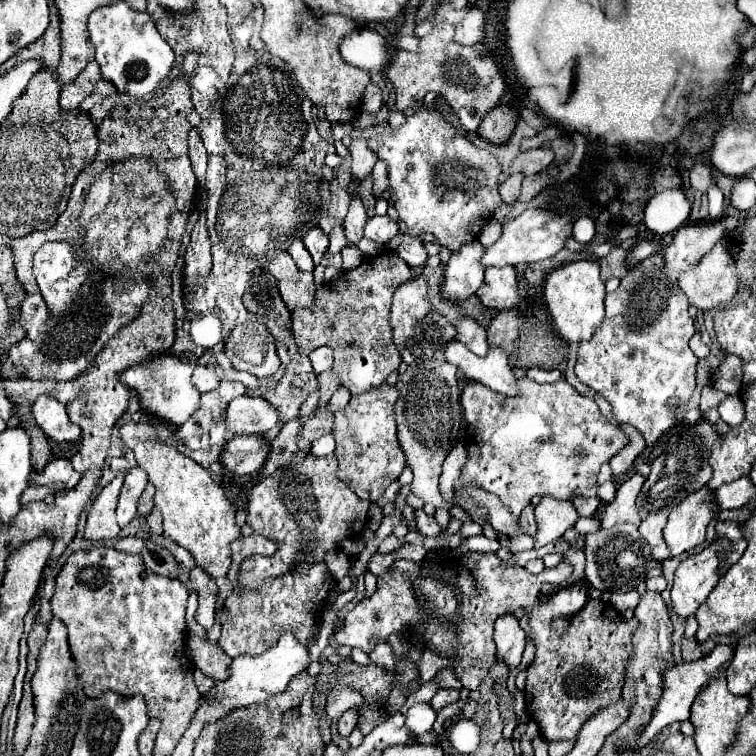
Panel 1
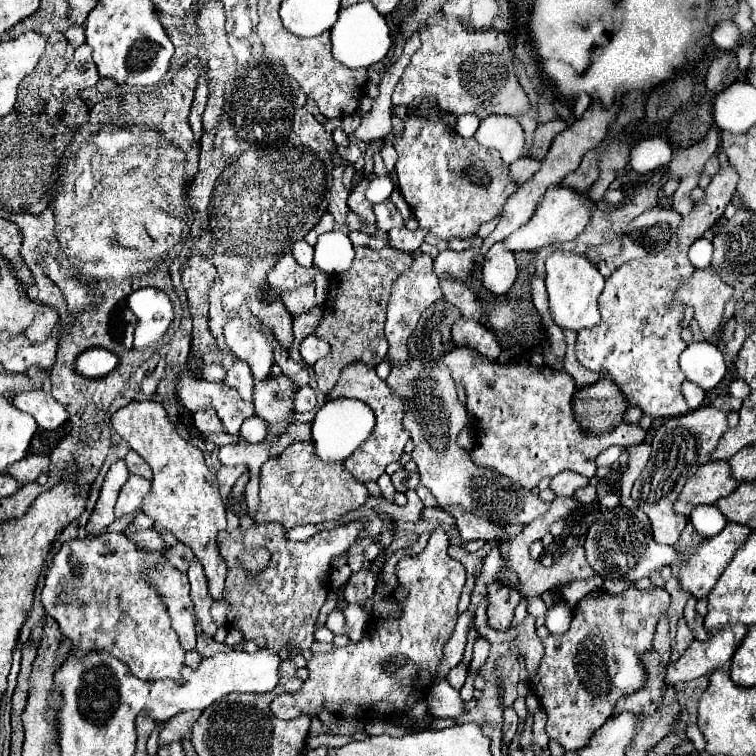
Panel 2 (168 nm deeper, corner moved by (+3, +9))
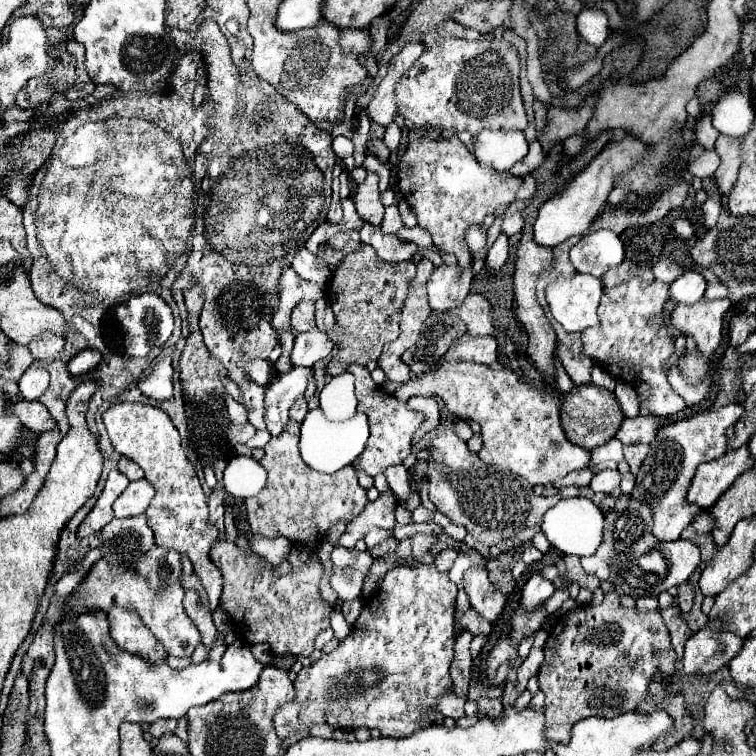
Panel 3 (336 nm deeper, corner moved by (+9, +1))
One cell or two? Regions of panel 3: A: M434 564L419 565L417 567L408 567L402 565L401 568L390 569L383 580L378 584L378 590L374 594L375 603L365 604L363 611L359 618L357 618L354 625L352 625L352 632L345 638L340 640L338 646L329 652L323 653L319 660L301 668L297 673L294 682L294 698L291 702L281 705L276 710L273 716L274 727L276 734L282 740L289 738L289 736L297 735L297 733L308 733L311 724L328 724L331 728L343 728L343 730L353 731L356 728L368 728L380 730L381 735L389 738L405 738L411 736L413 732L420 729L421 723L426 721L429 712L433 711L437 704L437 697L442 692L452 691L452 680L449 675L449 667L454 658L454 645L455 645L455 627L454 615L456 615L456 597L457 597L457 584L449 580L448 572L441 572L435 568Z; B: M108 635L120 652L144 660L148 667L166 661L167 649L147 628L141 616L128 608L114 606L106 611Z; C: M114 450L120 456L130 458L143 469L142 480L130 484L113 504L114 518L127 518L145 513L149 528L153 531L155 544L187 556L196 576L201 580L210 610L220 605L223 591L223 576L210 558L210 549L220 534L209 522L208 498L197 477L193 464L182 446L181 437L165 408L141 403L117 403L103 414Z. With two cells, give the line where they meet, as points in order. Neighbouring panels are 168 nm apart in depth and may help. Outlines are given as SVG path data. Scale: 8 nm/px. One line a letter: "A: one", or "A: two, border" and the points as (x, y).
A: one
B: one
C: two, border (144, 476), (153, 488), (153, 496), (144, 512)

